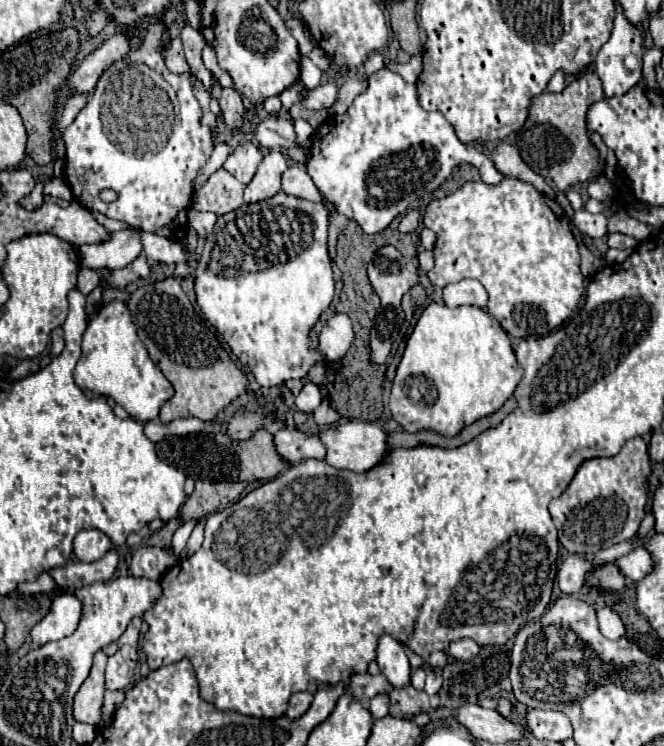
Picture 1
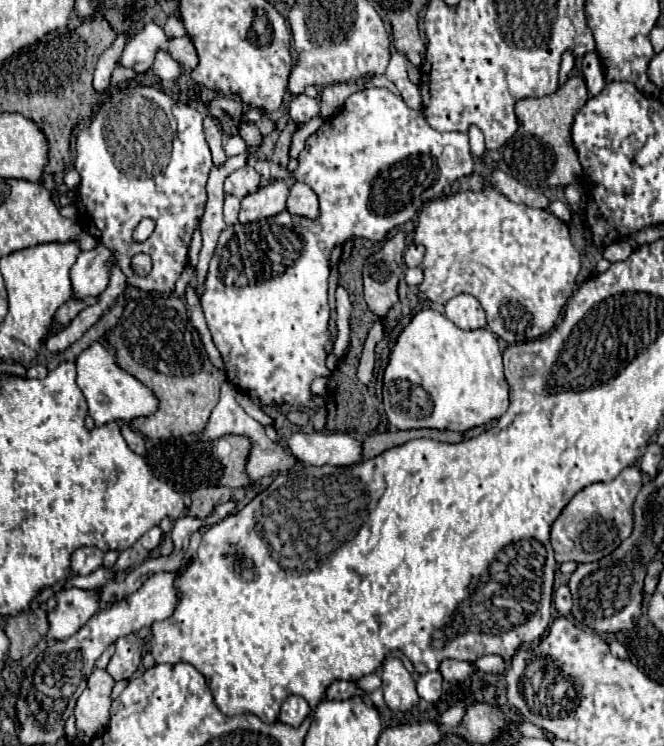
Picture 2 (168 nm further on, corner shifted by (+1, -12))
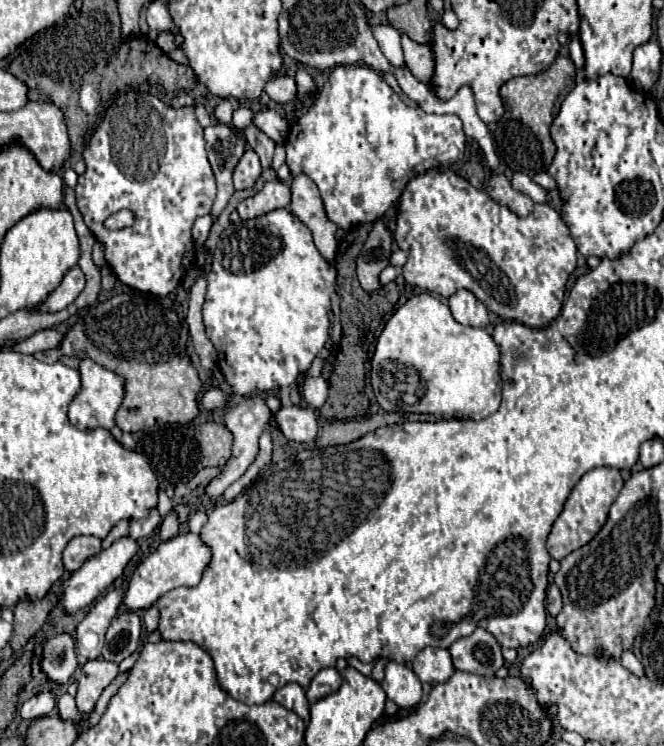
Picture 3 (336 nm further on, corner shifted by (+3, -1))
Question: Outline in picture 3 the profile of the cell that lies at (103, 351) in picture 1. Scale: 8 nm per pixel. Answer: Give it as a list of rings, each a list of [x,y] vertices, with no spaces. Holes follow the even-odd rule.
[[[82,359],[78,371],[82,375],[82,389],[74,397],[72,405],[68,407],[68,417],[70,417],[72,425],[76,425],[78,429],[96,429],[96,427],[112,429],[112,427],[116,427],[114,417],[124,401],[126,381],[118,373],[94,363],[92,359]]]

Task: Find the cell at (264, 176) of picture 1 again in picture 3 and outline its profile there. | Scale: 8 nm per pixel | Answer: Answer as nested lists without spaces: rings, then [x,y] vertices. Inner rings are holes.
[[[274,179],[274,181],[264,183],[264,187],[254,197],[240,201],[238,215],[240,219],[246,221],[246,219],[260,217],[264,213],[270,213],[274,209],[280,209],[280,207],[288,207],[288,203],[290,203],[290,187],[282,183],[280,179]]]

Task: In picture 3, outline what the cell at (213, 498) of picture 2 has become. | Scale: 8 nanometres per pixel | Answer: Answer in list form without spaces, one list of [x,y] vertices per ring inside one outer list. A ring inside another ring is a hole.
[[[208,467],[208,469],[200,469],[192,481],[190,481],[190,487],[206,487],[216,475],[220,473],[220,467]]]

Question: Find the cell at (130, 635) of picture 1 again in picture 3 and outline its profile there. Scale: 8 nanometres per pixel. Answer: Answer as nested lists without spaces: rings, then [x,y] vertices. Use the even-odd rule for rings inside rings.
[[[126,611],[112,619],[112,625],[108,627],[102,657],[112,663],[120,663],[122,659],[130,657],[140,643],[142,635],[142,623],[138,613]]]

